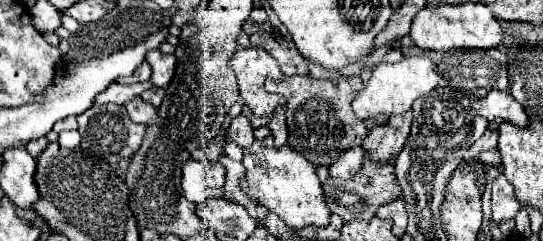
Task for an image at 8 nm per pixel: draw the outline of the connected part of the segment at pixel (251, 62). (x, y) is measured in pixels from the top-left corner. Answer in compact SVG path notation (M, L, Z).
M240 47L230 59L230 65L238 79L240 97L256 117L272 115L276 107L284 105L282 95L264 91L267 78L278 83L284 77L278 61L268 51L258 47Z

